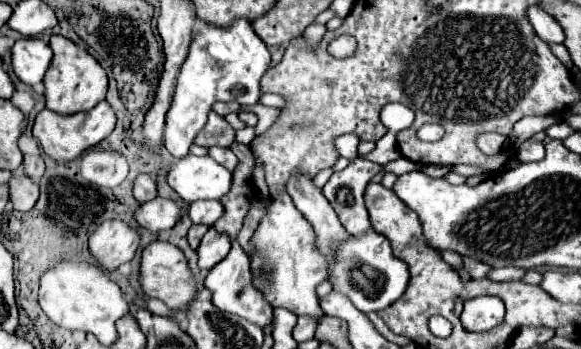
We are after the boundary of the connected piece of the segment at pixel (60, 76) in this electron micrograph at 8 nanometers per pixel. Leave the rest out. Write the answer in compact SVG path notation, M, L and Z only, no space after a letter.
M52 35L50 47L54 51L54 57L44 75L46 107L60 115L74 115L96 107L106 97L108 91L108 77L106 71L100 67L100 63L86 49L76 47L70 39L62 35Z

